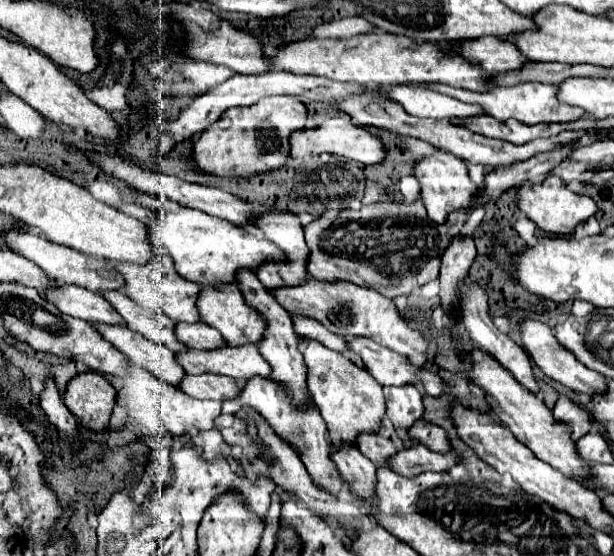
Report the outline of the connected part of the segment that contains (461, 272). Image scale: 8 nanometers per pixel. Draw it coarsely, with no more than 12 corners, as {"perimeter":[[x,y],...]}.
{"perimeter":[[457,236],[441,256],[441,304],[455,304],[457,282],[475,258],[471,236]]}

